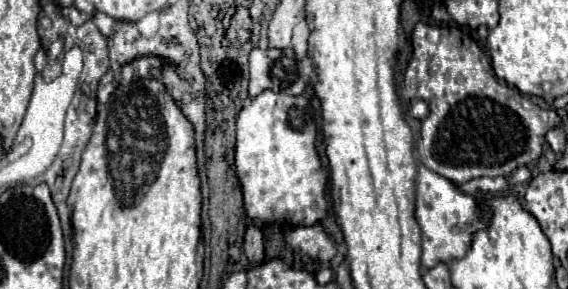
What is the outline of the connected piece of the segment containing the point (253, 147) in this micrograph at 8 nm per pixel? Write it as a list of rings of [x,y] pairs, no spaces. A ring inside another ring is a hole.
[[[264,90],[242,108],[236,122],[236,172],[250,218],[284,226],[314,226],[326,216],[328,172],[316,152],[312,106],[304,96]]]

